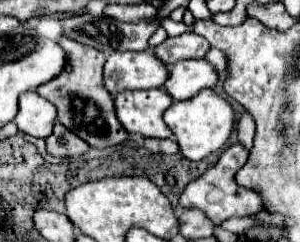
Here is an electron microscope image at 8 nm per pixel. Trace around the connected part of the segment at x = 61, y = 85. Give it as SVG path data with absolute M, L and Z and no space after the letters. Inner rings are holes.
M60 37L58 43L66 51L66 59L68 59L68 63L64 65L64 73L40 85L36 93L46 97L50 103L54 103L58 111L58 123L62 123L66 129L70 129L80 139L84 139L90 147L104 149L104 147L126 141L128 133L124 131L124 127L120 127L120 121L116 119L114 99L104 89L104 83L102 83L102 67L104 67L106 55L92 47L84 47L84 43L76 43L68 37Z

